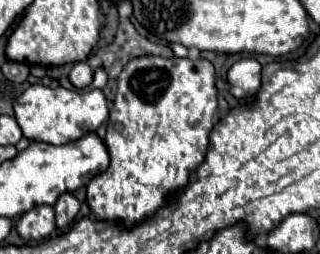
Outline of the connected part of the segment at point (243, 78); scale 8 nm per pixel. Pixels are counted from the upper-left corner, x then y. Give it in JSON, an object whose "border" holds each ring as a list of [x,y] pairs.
{"border":[[[242,58],[228,70],[230,92],[238,100],[246,100],[246,102],[252,100],[252,96],[260,88],[260,68],[262,66],[256,60]]]}

